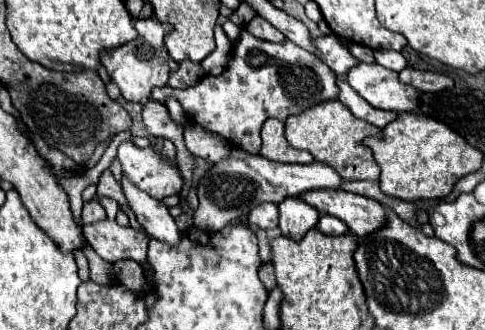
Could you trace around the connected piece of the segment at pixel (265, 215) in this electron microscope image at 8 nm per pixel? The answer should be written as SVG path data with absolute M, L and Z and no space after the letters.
M271 202L259 204L259 206L253 208L251 214L249 214L249 224L251 224L251 226L257 226L257 228L263 228L263 230L277 228L277 222L279 222L277 206L271 204Z

